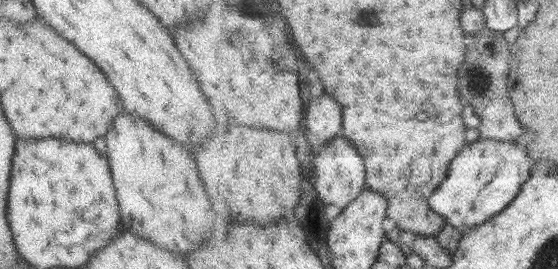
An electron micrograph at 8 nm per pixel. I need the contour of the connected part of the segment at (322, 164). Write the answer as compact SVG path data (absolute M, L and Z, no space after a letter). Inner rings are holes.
M342 135L327 141L315 155L312 185L325 205L334 205L343 209L368 189L365 161L360 155L352 142L344 139Z

